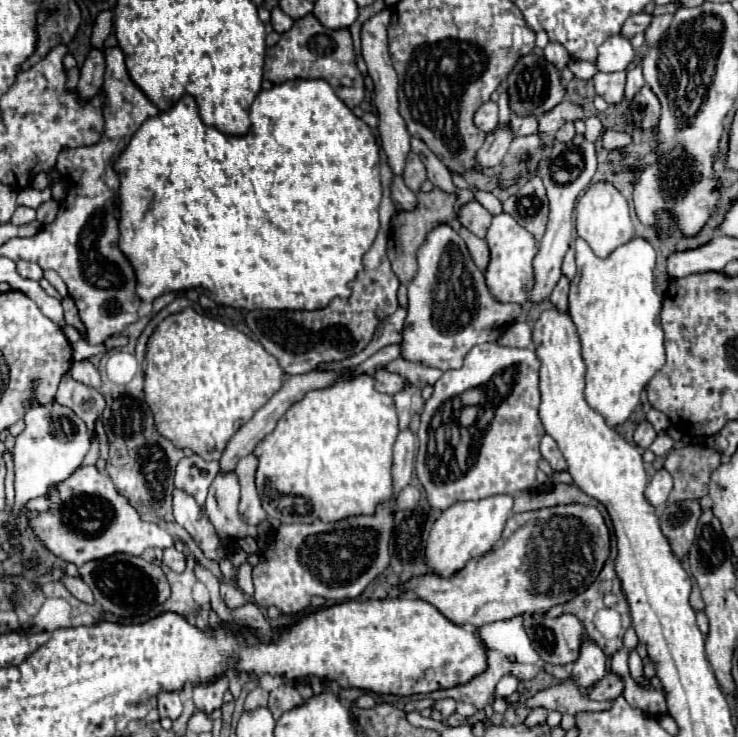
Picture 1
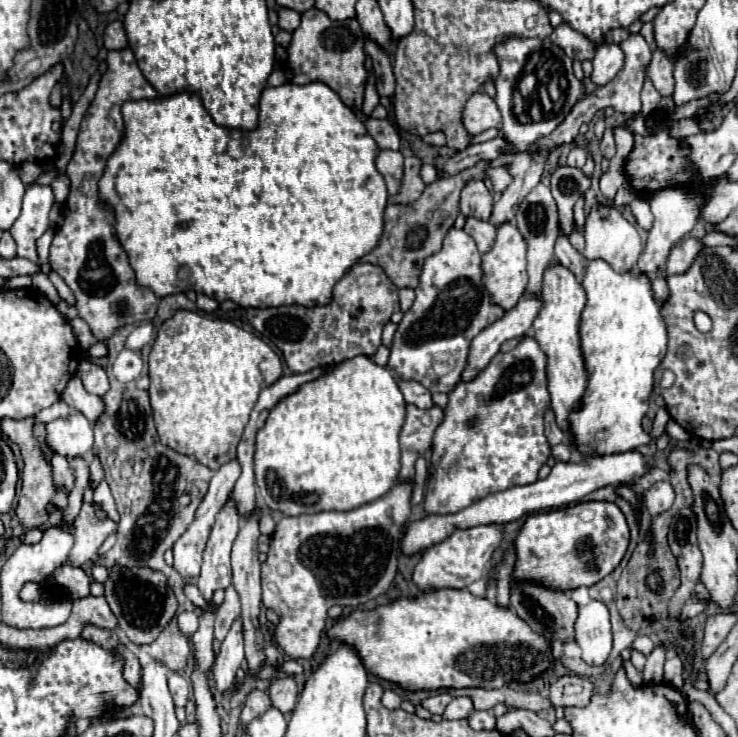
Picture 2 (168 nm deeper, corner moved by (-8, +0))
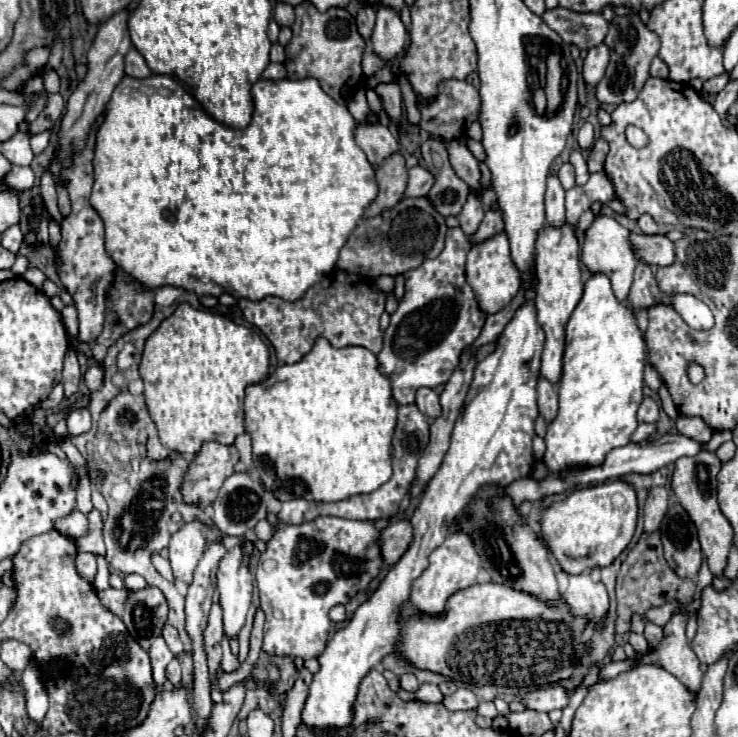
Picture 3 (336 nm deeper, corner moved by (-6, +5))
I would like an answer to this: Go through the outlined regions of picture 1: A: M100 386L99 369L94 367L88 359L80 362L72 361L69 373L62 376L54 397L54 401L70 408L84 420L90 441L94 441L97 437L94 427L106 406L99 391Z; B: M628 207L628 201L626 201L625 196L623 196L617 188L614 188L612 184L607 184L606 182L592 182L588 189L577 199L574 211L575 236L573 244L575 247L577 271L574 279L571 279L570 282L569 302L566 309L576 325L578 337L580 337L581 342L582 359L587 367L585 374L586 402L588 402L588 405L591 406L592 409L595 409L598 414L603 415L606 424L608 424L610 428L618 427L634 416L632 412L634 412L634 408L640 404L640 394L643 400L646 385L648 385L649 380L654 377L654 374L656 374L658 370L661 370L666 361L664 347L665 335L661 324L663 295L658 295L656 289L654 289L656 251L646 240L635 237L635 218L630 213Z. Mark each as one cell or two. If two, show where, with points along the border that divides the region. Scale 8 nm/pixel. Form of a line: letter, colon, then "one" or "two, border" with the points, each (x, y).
A: two, border (69, 372), (75, 380), (98, 389)
B: two, border (575, 236), (581, 237), (600, 258), (607, 256), (634, 236)

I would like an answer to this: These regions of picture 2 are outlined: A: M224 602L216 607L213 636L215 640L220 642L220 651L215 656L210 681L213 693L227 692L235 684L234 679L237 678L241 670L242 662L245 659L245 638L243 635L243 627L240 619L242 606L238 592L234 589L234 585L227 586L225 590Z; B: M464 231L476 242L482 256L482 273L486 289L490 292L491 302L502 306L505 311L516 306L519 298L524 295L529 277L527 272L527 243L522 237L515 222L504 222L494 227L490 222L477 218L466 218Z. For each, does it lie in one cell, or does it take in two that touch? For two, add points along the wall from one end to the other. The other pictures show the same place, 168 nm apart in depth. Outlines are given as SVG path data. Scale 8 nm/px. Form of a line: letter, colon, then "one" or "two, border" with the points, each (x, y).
A: two, border (239, 619), (237, 618), (233, 622), (220, 643)
B: two, border (496, 227), (493, 244), (483, 255)

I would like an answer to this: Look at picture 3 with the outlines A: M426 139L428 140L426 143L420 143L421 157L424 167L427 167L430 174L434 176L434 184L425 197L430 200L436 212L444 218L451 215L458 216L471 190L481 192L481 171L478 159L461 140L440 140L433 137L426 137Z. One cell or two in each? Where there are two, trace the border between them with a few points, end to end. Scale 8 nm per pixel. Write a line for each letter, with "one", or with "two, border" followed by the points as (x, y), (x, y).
A: two, border (443, 140), (453, 171), (470, 190)

